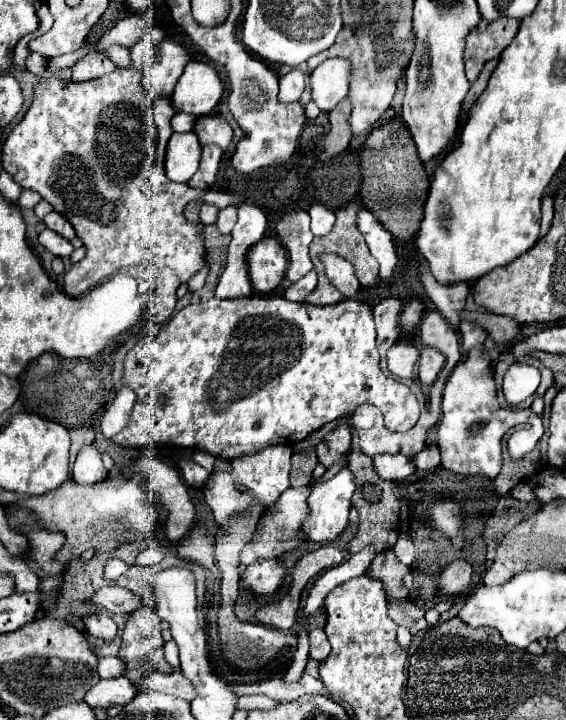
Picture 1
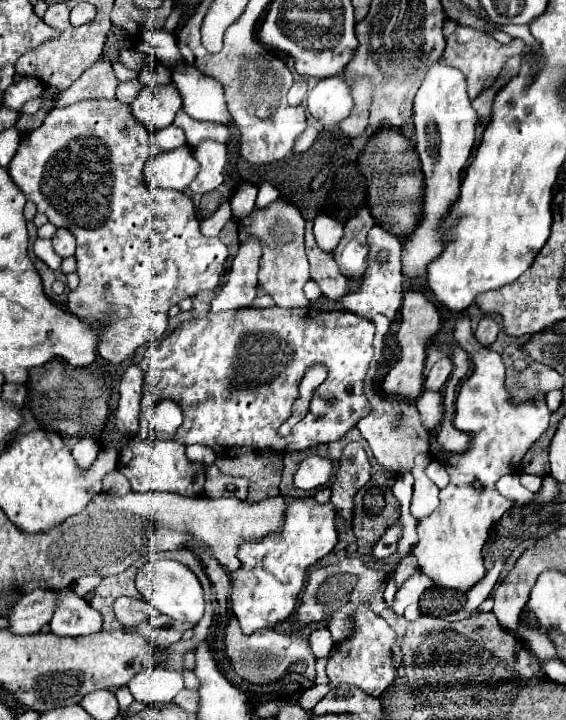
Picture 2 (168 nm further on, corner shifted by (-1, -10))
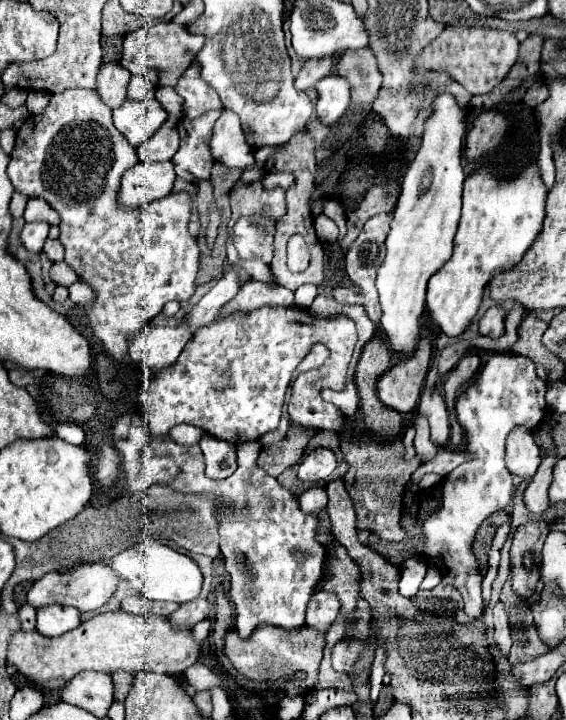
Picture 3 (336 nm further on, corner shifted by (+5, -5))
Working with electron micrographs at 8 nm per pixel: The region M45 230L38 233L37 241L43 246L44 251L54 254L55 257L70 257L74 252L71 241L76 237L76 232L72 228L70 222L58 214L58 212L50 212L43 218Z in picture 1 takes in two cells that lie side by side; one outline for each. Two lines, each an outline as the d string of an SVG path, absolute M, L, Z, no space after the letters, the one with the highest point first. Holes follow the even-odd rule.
M50 212L43 218L43 221L48 230L52 230L63 237L63 239L73 241L76 237L76 232L72 228L70 222L63 217L63 215L58 214L58 212Z
M45 227L43 232L38 233L37 241L43 246L44 251L54 254L55 257L65 258L70 257L71 253L74 252L74 247L70 240L63 239L63 237L56 234L52 230L48 230Z

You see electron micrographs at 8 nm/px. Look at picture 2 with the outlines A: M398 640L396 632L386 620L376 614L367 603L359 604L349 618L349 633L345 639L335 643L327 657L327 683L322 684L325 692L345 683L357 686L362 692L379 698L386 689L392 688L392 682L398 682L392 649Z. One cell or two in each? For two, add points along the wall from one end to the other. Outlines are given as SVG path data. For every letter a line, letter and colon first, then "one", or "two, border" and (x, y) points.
A: one

